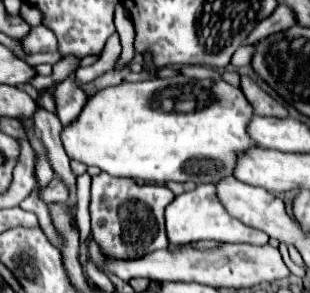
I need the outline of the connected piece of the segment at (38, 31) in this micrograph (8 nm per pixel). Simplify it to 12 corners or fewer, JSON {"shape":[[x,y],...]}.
{"shape":[[34,26],[18,40],[24,54],[54,52],[56,36]]}

